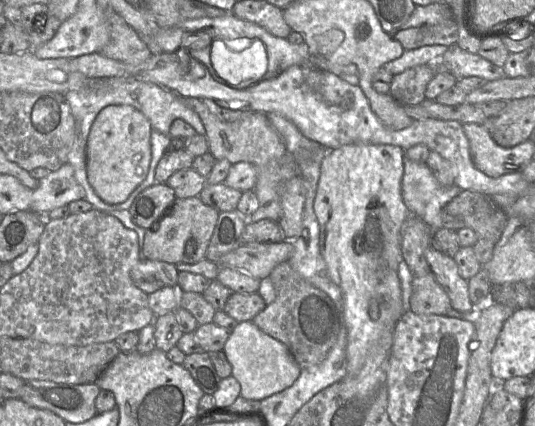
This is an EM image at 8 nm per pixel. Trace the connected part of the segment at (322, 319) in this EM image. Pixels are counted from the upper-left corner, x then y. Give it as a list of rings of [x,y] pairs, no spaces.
[[[288,261],[279,263],[268,276],[276,298],[258,313],[252,322],[264,333],[283,343],[301,369],[320,364],[334,345],[339,321],[330,297],[300,276]]]

